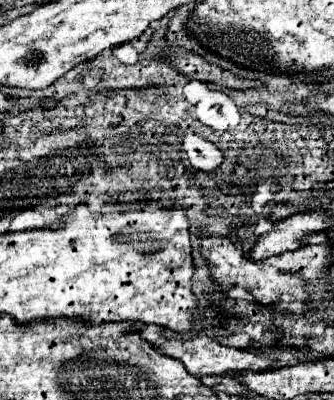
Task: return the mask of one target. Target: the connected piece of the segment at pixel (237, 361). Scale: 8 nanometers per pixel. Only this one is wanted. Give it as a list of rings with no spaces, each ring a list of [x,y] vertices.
[[[199,336],[199,338],[191,338],[187,342],[181,340],[169,340],[163,348],[159,348],[161,354],[177,358],[185,364],[187,372],[193,376],[201,376],[201,374],[231,374],[231,372],[243,372],[243,370],[267,370],[271,368],[271,358],[267,358],[261,352],[249,352],[249,350],[239,350],[239,348],[229,348],[219,344],[217,340],[209,338],[209,336]]]

